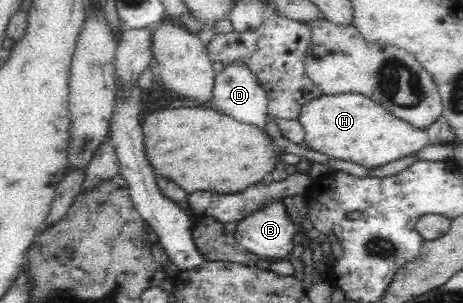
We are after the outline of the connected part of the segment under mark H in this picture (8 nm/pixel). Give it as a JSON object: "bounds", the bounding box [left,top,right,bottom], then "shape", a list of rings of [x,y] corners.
{"bounds":[297,94,430,170],"shape":[[[361,94],[323,95],[298,111],[297,119],[304,130],[305,144],[311,150],[329,155],[332,159],[360,164],[368,170],[415,154],[430,143],[425,131],[397,118]]]}

